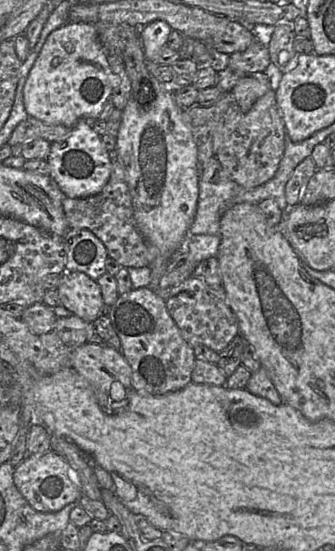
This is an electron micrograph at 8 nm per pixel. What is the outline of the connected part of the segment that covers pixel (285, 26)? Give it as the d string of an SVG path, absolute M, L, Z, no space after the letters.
M281 22L275 25L268 50L271 62L284 74L297 66L297 52L294 49L295 33L293 23Z

